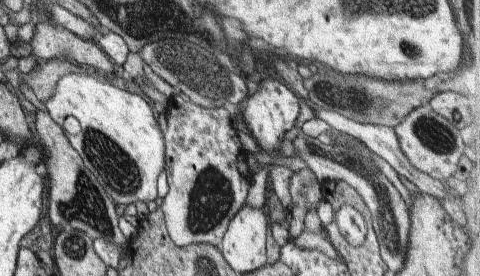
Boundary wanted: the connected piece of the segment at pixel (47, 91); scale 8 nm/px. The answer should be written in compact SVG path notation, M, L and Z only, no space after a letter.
M51 59L48 62L37 65L29 74L23 75L22 79L31 86L35 96L46 103L55 96L57 82L66 74L88 74L83 66L77 66L70 60Z

